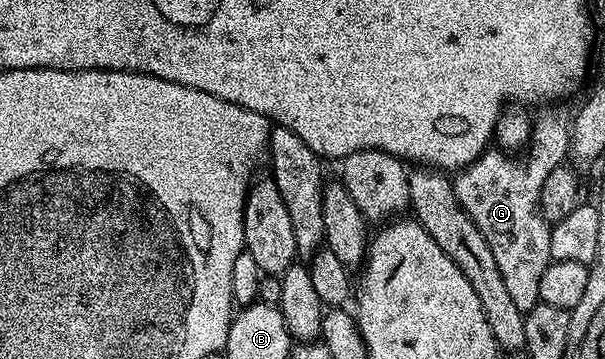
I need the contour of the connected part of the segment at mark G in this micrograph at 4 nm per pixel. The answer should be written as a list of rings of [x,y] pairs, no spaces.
[[[557,109],[542,110],[545,112],[532,120],[532,139],[520,157],[500,149],[486,149],[471,166],[456,172],[453,179],[455,195],[461,207],[472,217],[475,225],[479,225],[479,233],[487,237],[487,245],[491,245],[491,253],[495,253],[495,261],[499,264],[499,273],[503,273],[503,282],[511,293],[511,301],[515,301],[515,305],[519,305],[519,309],[524,312],[541,302],[539,281],[543,281],[543,269],[547,269],[551,261],[551,227],[539,206],[541,190],[547,175],[562,166],[569,153],[570,112],[553,110]]]

